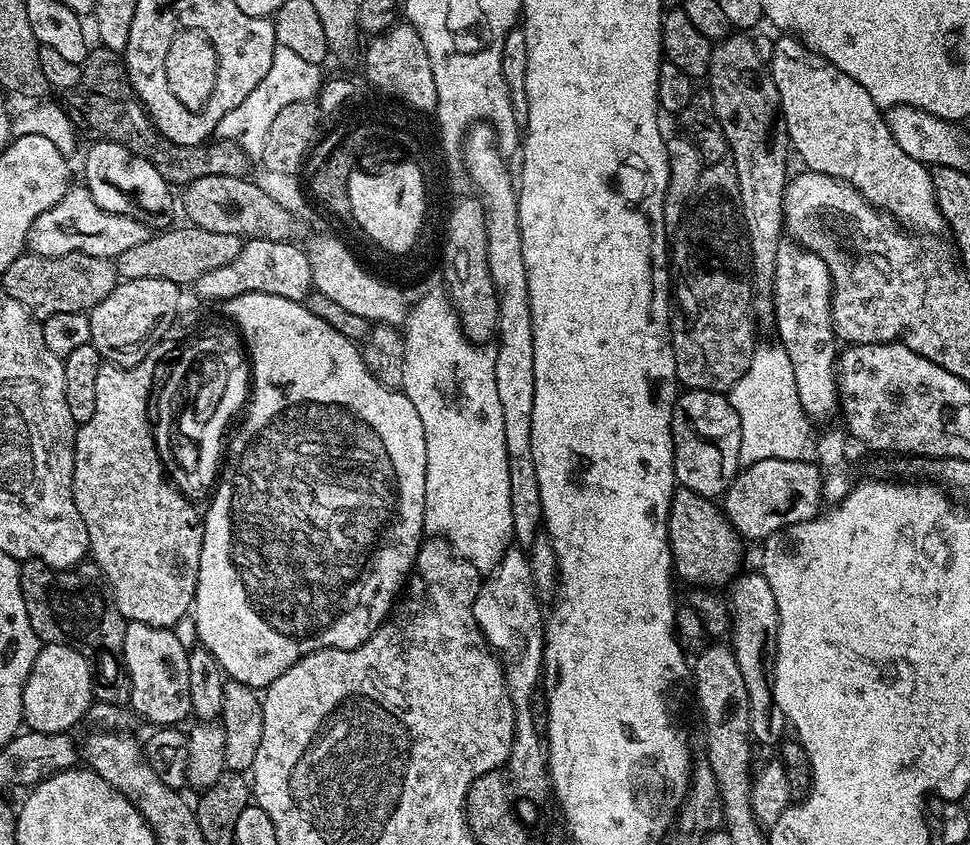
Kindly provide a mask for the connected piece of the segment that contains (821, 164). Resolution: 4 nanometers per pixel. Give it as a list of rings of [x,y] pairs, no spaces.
[[[792,34],[775,37],[770,57],[770,75],[780,95],[780,115],[787,143],[792,143],[793,150],[804,163],[801,165],[807,171],[821,172],[835,180],[853,184],[877,210],[891,216],[897,224],[913,233],[940,234],[945,231],[946,221],[936,201],[931,171],[910,158],[910,154],[906,154],[906,150],[894,142],[894,134],[890,134],[880,105],[870,98],[870,94],[866,94],[857,80],[835,68],[827,58],[813,52],[803,39]]]

